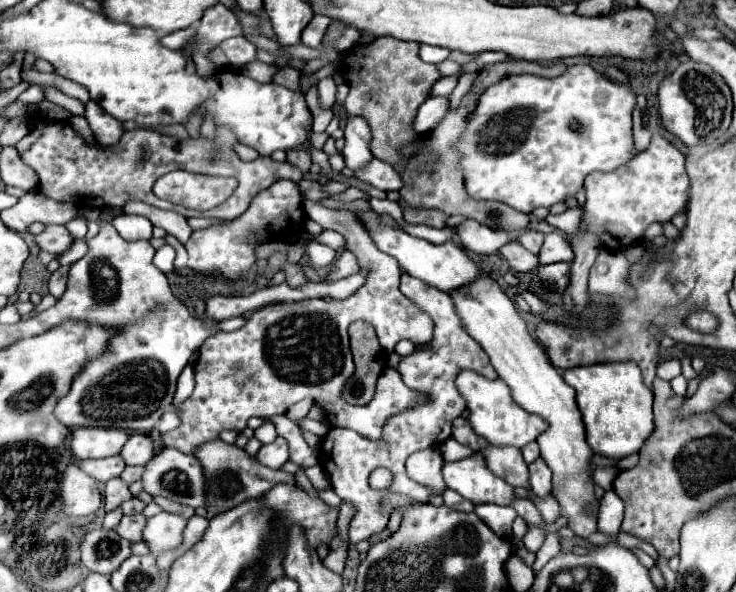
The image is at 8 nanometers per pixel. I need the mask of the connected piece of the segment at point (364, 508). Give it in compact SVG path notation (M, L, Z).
M409 274L401 276L401 286L399 288L415 306L419 306L425 314L429 314L429 318L435 324L435 334L425 344L425 348L415 348L409 356L401 356L399 364L395 366L395 370L401 374L403 382L409 388L427 396L427 400L423 402L421 408L413 408L413 410L407 410L403 414L397 414L397 416L389 418L389 422L383 428L383 436L381 436L379 442L363 438L355 430L331 428L329 434L323 438L323 444L321 444L323 468L327 470L327 474L331 478L333 490L337 492L337 496L341 500L351 502L353 508L357 510L357 514L355 514L355 518L351 520L351 526L349 526L349 538L355 544L361 542L361 540L369 540L373 534L385 530L387 520L389 520L387 514L379 506L379 502L385 498L387 492L379 492L379 490L369 488L371 470L375 470L375 468L391 470L391 474L393 474L393 482L389 486L391 492L411 496L419 502L429 502L431 490L423 484L413 482L407 476L405 460L413 452L437 446L441 440L445 442L451 436L451 422L457 416L461 416L461 412L465 410L465 402L455 388L455 378L461 370L469 368L469 370L479 372L485 378L491 378L491 380L497 378L497 372L493 370L493 366L491 366L487 354L483 352L483 348L477 342L473 342L473 338L469 338L469 334L463 330L461 320L455 314L455 306L445 292L425 284L423 280L417 280L417 278L409 276Z

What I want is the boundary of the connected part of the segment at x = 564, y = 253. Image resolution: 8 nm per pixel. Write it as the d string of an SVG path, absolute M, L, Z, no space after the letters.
M547 234L543 248L539 252L541 264L553 264L553 262L573 262L573 250L567 240L563 240L559 234Z

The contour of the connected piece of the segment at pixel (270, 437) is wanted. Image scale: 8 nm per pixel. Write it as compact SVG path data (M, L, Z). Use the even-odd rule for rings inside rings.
M265 424L265 426L261 426L261 428L255 430L255 438L257 438L261 444L269 444L269 442L273 442L273 440L277 438L277 432L275 432L273 424Z

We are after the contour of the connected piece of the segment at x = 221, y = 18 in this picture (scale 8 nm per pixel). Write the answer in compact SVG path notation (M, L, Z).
M215 4L209 10L205 10L205 16L199 20L193 48L195 66L201 76L215 74L217 66L207 58L207 54L231 36L245 36L243 26L237 22L237 16L223 4Z

